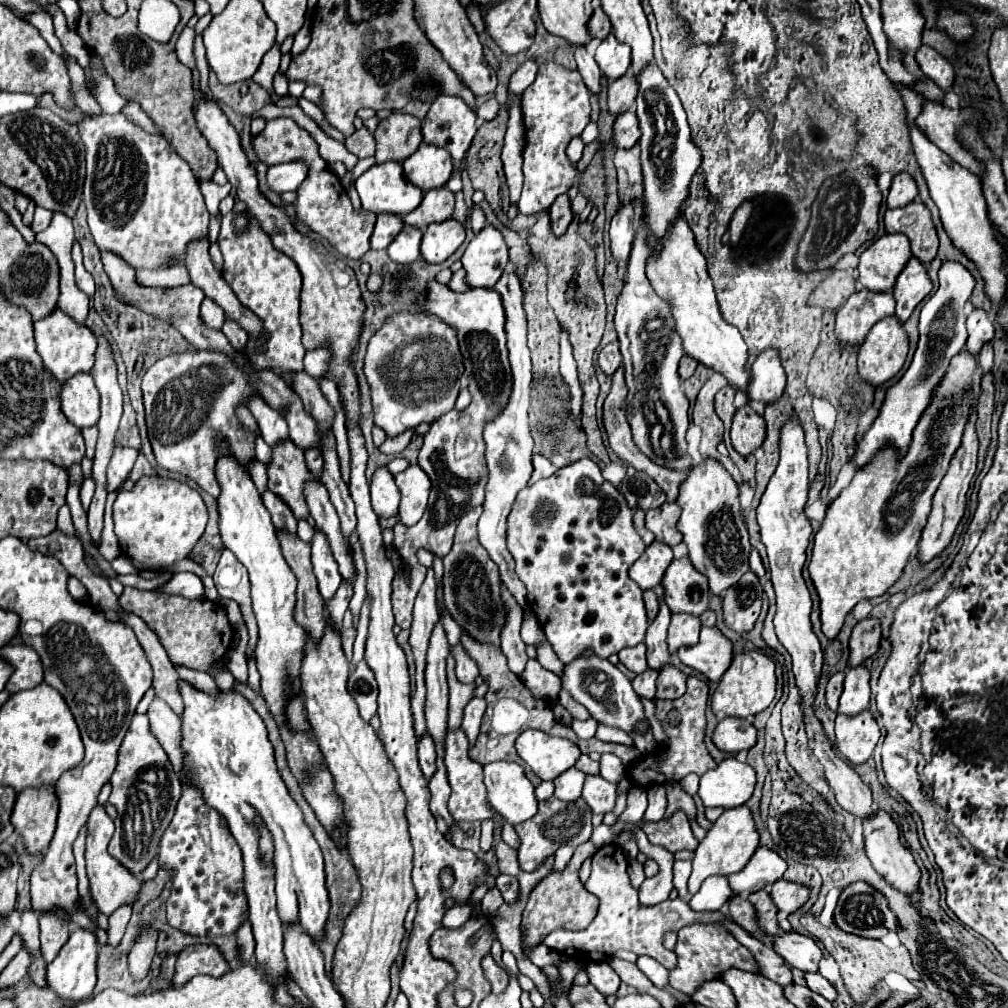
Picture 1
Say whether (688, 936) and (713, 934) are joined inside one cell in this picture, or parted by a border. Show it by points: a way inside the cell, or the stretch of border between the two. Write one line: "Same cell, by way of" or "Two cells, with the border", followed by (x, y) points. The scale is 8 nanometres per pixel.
Same cell, by way of (704, 942)

